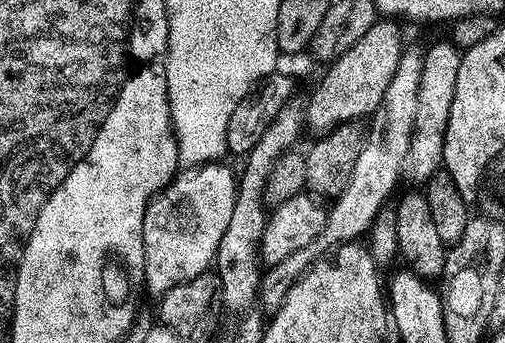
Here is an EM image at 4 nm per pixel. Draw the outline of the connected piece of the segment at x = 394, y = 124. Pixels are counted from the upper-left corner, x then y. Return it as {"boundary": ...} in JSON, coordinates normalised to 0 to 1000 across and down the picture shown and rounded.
{"boundary":[[[816,122],[802,131],[796,169],[788,181],[788,204],[782,207],[780,227],[766,251],[756,297],[731,347],[733,367],[727,364],[725,373],[719,437],[701,472],[693,531],[687,534],[685,554],[659,586],[661,601],[655,598],[651,609],[648,653],[638,682],[614,720],[602,720],[562,752],[558,764],[537,773],[521,802],[515,863],[519,886],[523,875],[531,904],[554,895],[574,834],[582,834],[582,822],[624,770],[630,749],[661,720],[711,697],[719,679],[723,685],[743,650],[749,618],[766,589],[788,531],[792,534],[800,472],[816,411],[820,347],[828,324],[828,257],[834,251],[842,149],[838,131],[816,128]]]}

